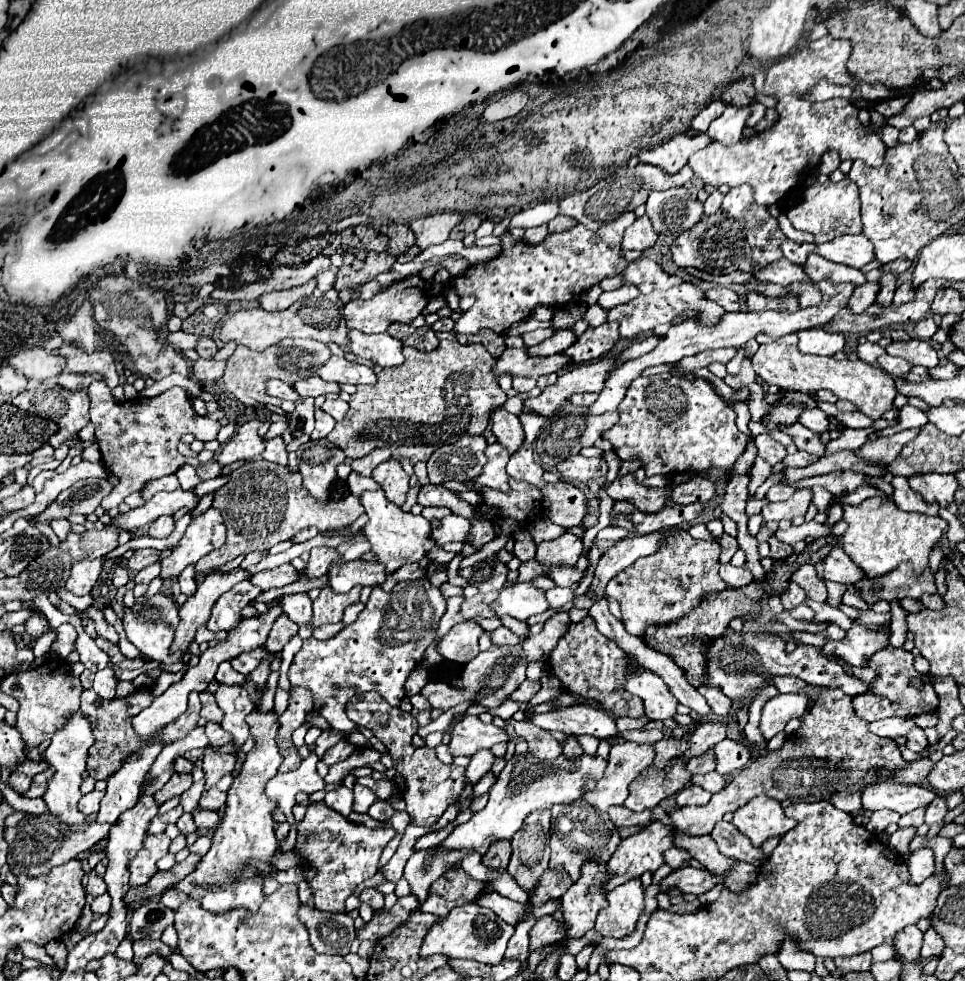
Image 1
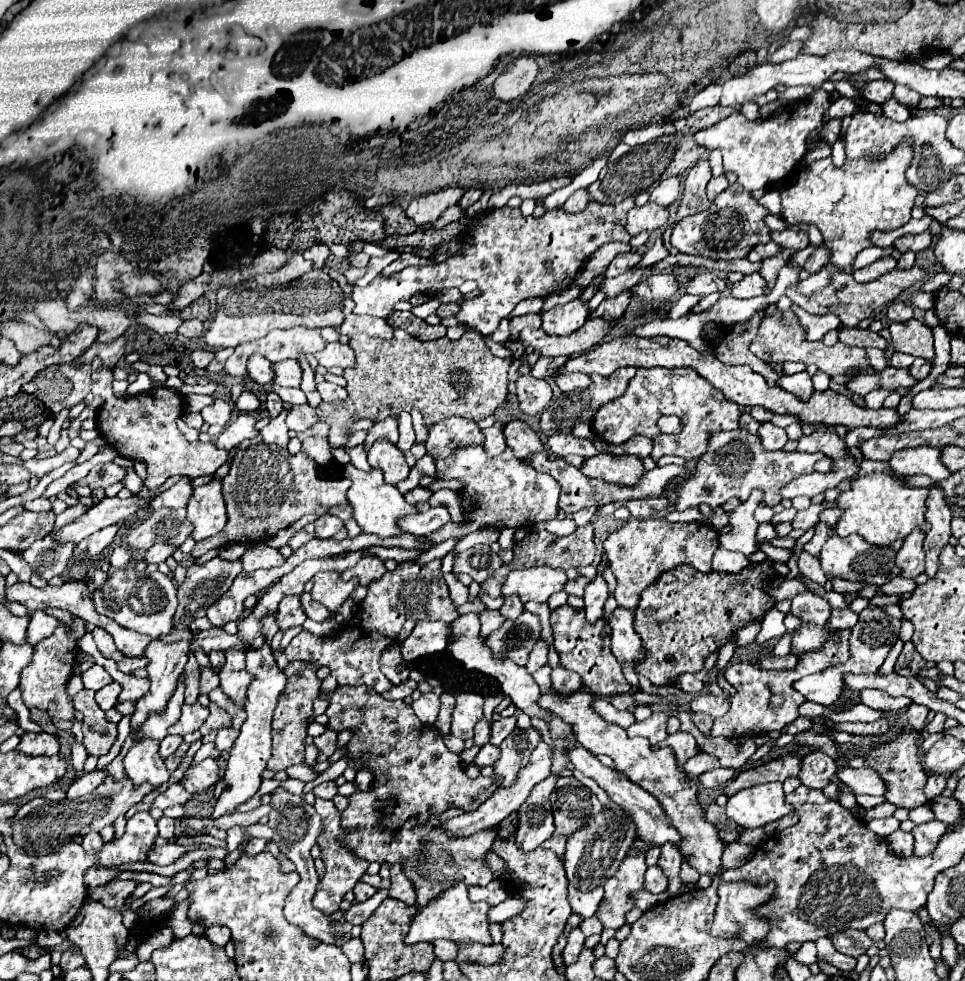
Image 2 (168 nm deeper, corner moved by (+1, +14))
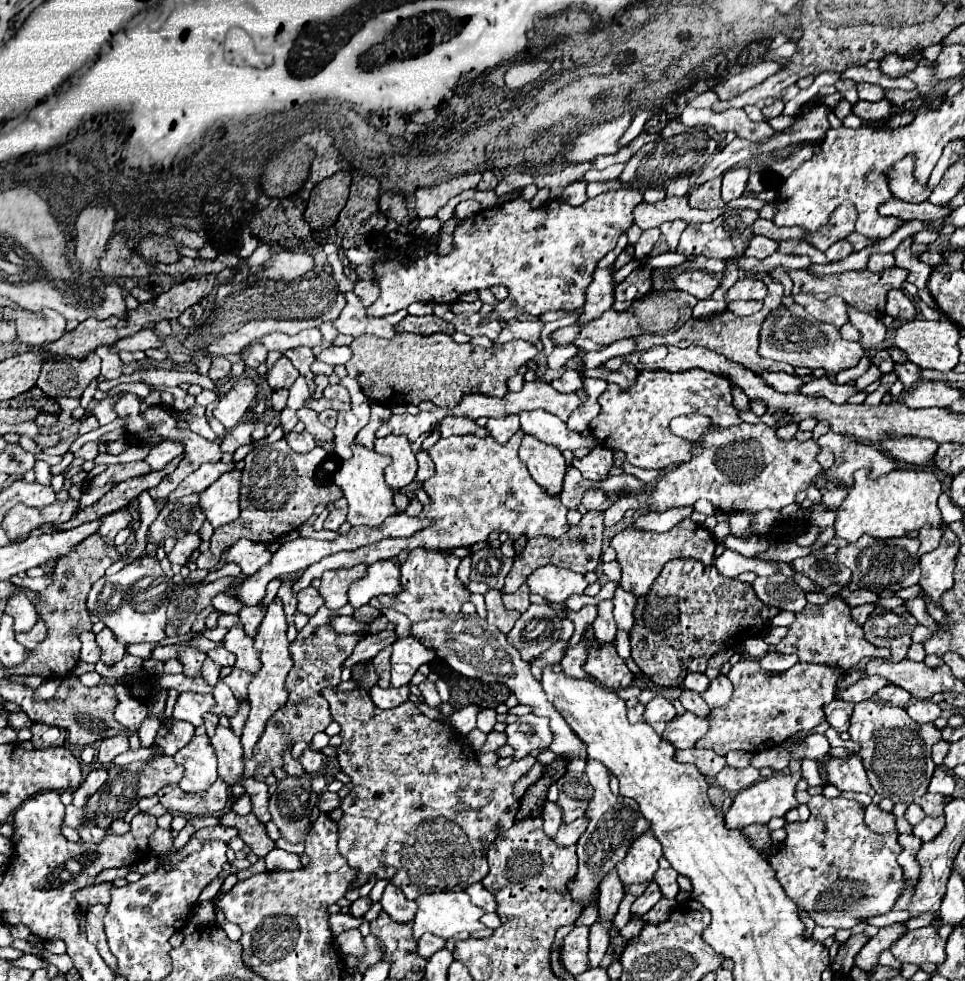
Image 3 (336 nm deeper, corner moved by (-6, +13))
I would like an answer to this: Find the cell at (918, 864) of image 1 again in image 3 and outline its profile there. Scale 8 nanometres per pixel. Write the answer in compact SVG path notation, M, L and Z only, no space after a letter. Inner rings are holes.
M939 815L939 817L925 817L923 821L919 821L915 827L913 827L913 835L919 837L921 841L931 841L931 837L939 835L945 827L945 817Z

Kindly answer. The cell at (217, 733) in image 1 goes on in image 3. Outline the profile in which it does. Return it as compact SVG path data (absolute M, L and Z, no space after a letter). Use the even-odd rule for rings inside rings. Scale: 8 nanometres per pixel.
M233 669L223 681L231 687L231 691L235 693L237 699L247 699L247 685L251 681L253 673L247 673L247 671L241 671L241 669Z

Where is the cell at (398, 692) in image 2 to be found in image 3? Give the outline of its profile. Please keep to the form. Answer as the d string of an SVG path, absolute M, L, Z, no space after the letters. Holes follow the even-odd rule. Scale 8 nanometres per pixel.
M403 685L399 689L395 687L387 687L387 689L381 689L381 687L375 687L375 689L369 689L369 695L373 699L373 703L379 707L379 709L395 709L399 707L401 703L407 701L409 697L409 687Z

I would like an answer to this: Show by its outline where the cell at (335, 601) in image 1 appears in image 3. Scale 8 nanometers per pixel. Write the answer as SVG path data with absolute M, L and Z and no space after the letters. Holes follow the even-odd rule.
M355 565L351 569L337 569L337 571L323 573L319 593L325 599L325 607L339 609L339 607L347 605L349 585L353 581L361 579L365 573L367 573L367 565Z

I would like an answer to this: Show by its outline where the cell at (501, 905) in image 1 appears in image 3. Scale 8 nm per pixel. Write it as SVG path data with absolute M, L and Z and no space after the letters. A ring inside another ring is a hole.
M475 883L475 885L467 887L467 893L469 893L471 901L473 901L477 907L485 909L487 913L493 913L493 911L495 911L495 905L497 905L497 903L495 903L493 893L489 893L481 883Z

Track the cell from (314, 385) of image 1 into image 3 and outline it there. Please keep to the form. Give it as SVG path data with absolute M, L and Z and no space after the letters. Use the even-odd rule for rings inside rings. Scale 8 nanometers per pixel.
M281 357L267 373L267 383L271 389L289 389L297 377L299 371L293 367L293 363L287 357Z

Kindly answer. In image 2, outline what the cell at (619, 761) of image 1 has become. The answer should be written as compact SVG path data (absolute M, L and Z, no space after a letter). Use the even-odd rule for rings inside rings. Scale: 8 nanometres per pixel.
M654 712L648 720L642 722L634 722L628 732L634 732L638 736L646 736L650 740L652 746L656 746L658 742L662 742L668 734L666 734L666 720L668 714L666 712Z

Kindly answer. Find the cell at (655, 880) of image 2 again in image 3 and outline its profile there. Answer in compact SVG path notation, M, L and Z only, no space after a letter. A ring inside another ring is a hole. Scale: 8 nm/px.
M651 881L651 885L647 887L647 891L645 891L641 897L637 897L635 903L631 905L631 915L637 915L637 917L645 915L659 899L661 899L661 891L659 891L659 887L653 885L653 881Z

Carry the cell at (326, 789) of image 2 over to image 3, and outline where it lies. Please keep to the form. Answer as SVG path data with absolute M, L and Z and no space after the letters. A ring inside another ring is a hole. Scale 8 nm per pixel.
M325 791L321 797L319 797L319 811L321 813L331 813L333 809L339 807L339 795L337 793L331 793L331 791Z

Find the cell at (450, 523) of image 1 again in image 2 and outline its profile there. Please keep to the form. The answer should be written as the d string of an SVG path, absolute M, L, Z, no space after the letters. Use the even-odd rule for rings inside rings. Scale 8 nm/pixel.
M436 506L426 512L416 512L416 514L410 514L402 520L398 520L398 526L408 534L428 536L428 534L436 532L438 528L442 528L446 522L450 522L448 510L444 506Z

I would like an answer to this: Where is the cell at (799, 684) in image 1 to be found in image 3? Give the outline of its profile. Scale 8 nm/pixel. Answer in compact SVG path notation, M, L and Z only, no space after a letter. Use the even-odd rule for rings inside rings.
M769 651L765 657L761 657L759 665L771 673L783 673L783 671L791 669L797 661L799 659L795 655L779 655L777 651Z

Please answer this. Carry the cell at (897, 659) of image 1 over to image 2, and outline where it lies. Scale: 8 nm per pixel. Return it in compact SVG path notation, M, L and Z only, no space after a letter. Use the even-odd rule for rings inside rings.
M862 690L860 700L862 700L862 704L876 708L876 710L882 710L882 712L898 712L912 702L908 698L892 698L882 690Z

